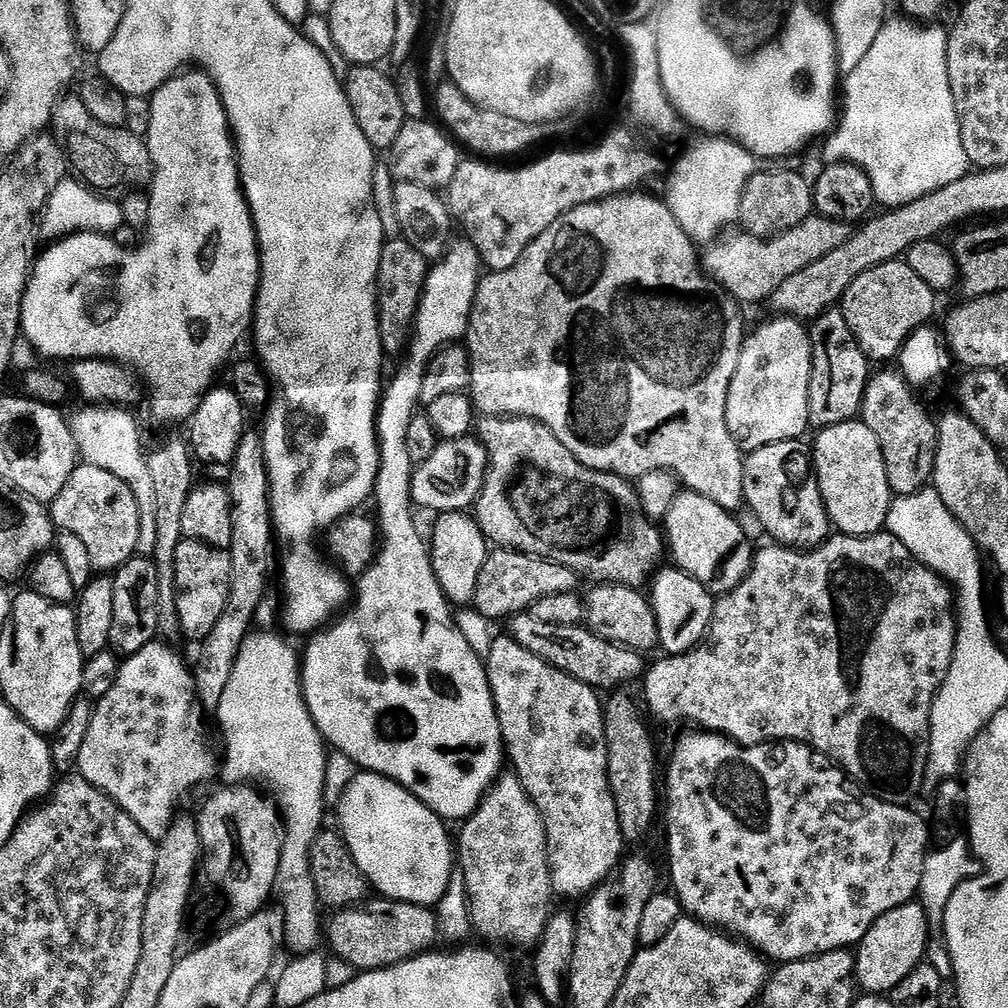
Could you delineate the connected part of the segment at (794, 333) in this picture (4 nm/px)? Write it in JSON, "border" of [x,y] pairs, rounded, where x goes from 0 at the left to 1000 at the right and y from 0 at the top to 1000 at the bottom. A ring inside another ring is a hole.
{"border":[[[781,315],[782,317],[762,317],[755,325],[750,325],[741,330],[738,335],[738,342],[734,348],[732,355],[732,367],[728,367],[728,375],[724,379],[724,387],[722,388],[722,398],[720,399],[720,419],[724,431],[728,435],[728,438],[739,449],[752,446],[756,442],[764,442],[772,438],[780,438],[781,437],[795,436],[799,431],[798,428],[803,428],[802,420],[802,400],[804,399],[804,375],[806,374],[806,334],[803,326],[799,324],[795,318],[789,315]]]}

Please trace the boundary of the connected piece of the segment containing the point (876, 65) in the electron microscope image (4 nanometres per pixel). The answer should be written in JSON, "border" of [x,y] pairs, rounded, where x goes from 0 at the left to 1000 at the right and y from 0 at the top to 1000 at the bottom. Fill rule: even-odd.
{"border":[[[882,19],[874,28],[874,33],[867,41],[867,46],[859,53],[845,72],[838,74],[835,79],[835,110],[831,122],[824,128],[823,134],[816,140],[818,160],[840,161],[849,163],[865,182],[865,193],[870,199],[877,201],[878,207],[894,206],[896,202],[907,200],[927,188],[935,188],[935,185],[942,185],[942,181],[950,181],[950,177],[959,175],[962,170],[958,145],[954,145],[954,129],[950,109],[946,105],[946,93],[942,89],[942,73],[940,72],[940,32],[933,28],[911,28],[902,19]]]}

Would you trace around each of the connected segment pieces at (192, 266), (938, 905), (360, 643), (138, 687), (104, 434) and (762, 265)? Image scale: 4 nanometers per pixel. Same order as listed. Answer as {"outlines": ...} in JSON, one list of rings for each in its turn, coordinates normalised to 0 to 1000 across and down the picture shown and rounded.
{"outlines":[[[[183,69],[183,70],[180,70],[180,71],[179,71],[179,72],[178,72],[178,73],[176,73],[176,74],[174,74],[174,75],[172,75],[172,76],[171,76],[171,78],[169,78],[169,79],[167,79],[167,80],[166,80],[166,81],[164,81],[164,82],[163,82],[163,83],[162,83],[162,85],[160,85],[160,86],[159,86],[159,87],[157,87],[157,88],[155,88],[155,90],[154,90],[154,91],[152,91],[152,92],[151,92],[151,94],[150,94],[150,96],[149,96],[149,98],[150,98],[150,100],[151,100],[151,104],[150,104],[150,105],[149,105],[149,129],[148,129],[148,130],[147,130],[147,133],[146,133],[146,136],[145,136],[145,142],[146,142],[146,145],[147,145],[147,148],[148,148],[148,149],[149,149],[149,157],[150,157],[150,158],[151,158],[151,182],[150,182],[150,184],[149,184],[149,193],[148,193],[148,194],[147,194],[147,203],[148,203],[148,204],[149,204],[149,220],[148,220],[148,221],[147,221],[147,229],[146,229],[146,231],[145,231],[145,233],[144,233],[144,234],[143,234],[143,235],[142,235],[142,238],[141,238],[141,241],[140,241],[140,242],[139,242],[139,243],[138,243],[138,244],[136,244],[136,245],[123,245],[123,244],[121,244],[121,243],[115,243],[115,242],[114,242],[114,241],[113,241],[113,239],[112,239],[112,238],[111,238],[111,236],[110,236],[110,233],[107,233],[107,232],[100,232],[100,231],[98,231],[98,230],[77,230],[77,231],[74,231],[74,232],[72,232],[72,233],[69,233],[69,234],[64,234],[64,235],[63,235],[63,236],[60,236],[60,237],[57,237],[57,238],[56,238],[56,239],[55,239],[55,240],[52,240],[52,241],[49,241],[49,242],[52,242],[52,243],[50,243],[50,244],[49,244],[49,246],[48,246],[48,247],[46,247],[46,248],[45,248],[45,250],[44,250],[44,251],[42,251],[42,252],[41,252],[41,254],[40,254],[40,251],[39,251],[39,253],[37,253],[37,254],[36,254],[36,255],[35,255],[35,258],[34,258],[34,261],[33,261],[33,263],[32,263],[32,265],[31,265],[31,267],[30,267],[30,269],[29,269],[29,272],[28,272],[28,283],[27,283],[27,284],[26,284],[26,288],[25,288],[25,289],[24,289],[24,295],[23,295],[23,296],[22,296],[22,304],[21,304],[21,305],[20,305],[20,327],[21,327],[21,330],[22,330],[22,333],[23,333],[23,336],[24,336],[24,337],[25,337],[25,338],[26,338],[26,337],[27,337],[27,336],[28,336],[28,337],[29,337],[29,339],[30,339],[30,340],[32,340],[32,341],[33,341],[33,343],[34,343],[34,344],[36,344],[36,345],[37,345],[37,347],[38,347],[38,348],[40,348],[40,349],[41,349],[41,351],[42,351],[42,352],[44,352],[44,353],[53,353],[53,355],[54,355],[54,356],[56,356],[56,357],[67,357],[67,358],[66,358],[66,359],[74,359],[74,358],[76,358],[76,357],[113,357],[113,358],[115,358],[115,360],[117,360],[117,361],[121,361],[121,362],[124,362],[124,363],[126,363],[126,364],[127,364],[127,365],[128,365],[128,366],[131,366],[131,367],[134,367],[134,368],[135,368],[135,369],[136,369],[136,370],[138,370],[138,372],[139,372],[139,373],[140,373],[140,374],[141,374],[141,377],[142,377],[142,373],[141,373],[141,372],[143,372],[143,377],[144,377],[144,378],[143,378],[143,377],[142,377],[142,380],[143,380],[143,381],[144,381],[144,382],[145,382],[145,385],[146,385],[146,381],[145,381],[145,380],[147,380],[147,385],[148,385],[148,387],[149,387],[149,388],[151,388],[151,409],[152,409],[152,411],[153,411],[153,412],[155,412],[155,413],[156,413],[156,415],[157,415],[157,416],[159,416],[159,417],[183,417],[183,418],[186,418],[186,417],[187,417],[187,416],[188,416],[188,415],[189,415],[189,413],[190,413],[190,412],[192,412],[192,410],[194,410],[194,404],[195,404],[195,403],[196,403],[196,402],[197,402],[197,401],[198,401],[198,398],[199,398],[199,397],[201,397],[201,396],[202,396],[202,392],[203,392],[203,391],[204,391],[204,390],[206,390],[206,389],[207,389],[207,388],[208,388],[208,386],[209,386],[209,385],[210,385],[210,384],[211,384],[211,381],[212,381],[212,378],[210,378],[210,376],[212,376],[212,375],[213,375],[213,373],[214,373],[214,368],[216,368],[216,367],[217,367],[217,365],[218,365],[218,364],[220,364],[220,363],[221,363],[221,361],[222,361],[222,360],[224,360],[224,361],[223,361],[223,362],[225,362],[225,361],[226,361],[226,360],[227,360],[227,357],[226,357],[226,352],[228,352],[228,351],[229,351],[229,349],[230,349],[230,348],[232,348],[232,347],[233,347],[233,345],[234,345],[234,340],[236,340],[236,339],[237,339],[237,337],[238,337],[238,336],[240,336],[240,335],[241,335],[241,333],[242,333],[242,332],[244,332],[244,331],[245,331],[245,329],[246,329],[246,332],[247,332],[247,329],[248,329],[248,326],[249,326],[249,325],[250,325],[250,324],[251,324],[251,321],[252,321],[252,314],[253,314],[253,312],[254,312],[254,293],[255,293],[255,292],[256,292],[256,288],[257,288],[257,287],[258,287],[258,243],[257,243],[257,242],[255,242],[255,241],[254,241],[254,221],[253,221],[253,220],[251,220],[251,219],[250,219],[250,210],[249,210],[249,208],[247,208],[247,207],[246,207],[246,198],[245,198],[245,196],[244,196],[244,195],[243,195],[243,194],[242,194],[242,188],[241,188],[241,186],[240,186],[240,184],[239,184],[239,181],[238,181],[238,164],[237,164],[237,162],[236,162],[236,156],[235,156],[235,154],[234,154],[234,145],[233,145],[233,142],[232,142],[232,136],[231,136],[231,133],[230,133],[230,128],[229,128],[229,126],[228,126],[228,124],[227,124],[227,121],[226,121],[226,114],[225,114],[225,113],[224,113],[224,109],[223,109],[223,108],[222,108],[222,102],[221,102],[221,101],[220,101],[220,97],[219,97],[219,96],[218,96],[218,91],[217,91],[217,90],[216,90],[216,88],[214,88],[214,83],[213,83],[213,82],[212,82],[212,81],[211,81],[211,79],[210,79],[210,78],[208,78],[208,77],[207,77],[207,75],[206,75],[206,72],[205,72],[205,71],[203,71],[203,70],[201,70],[201,69]]],[[[941,832],[937,838],[938,841],[922,844],[917,862],[915,863],[915,875],[911,886],[911,896],[917,901],[917,906],[921,912],[921,942],[919,945],[919,955],[927,958],[927,962],[931,962],[933,969],[938,974],[943,973],[946,969],[946,954],[942,950],[942,942],[938,935],[938,923],[937,922],[937,908],[938,907],[938,899],[942,895],[942,891],[946,887],[946,883],[950,883],[950,879],[954,875],[964,872],[966,869],[972,868],[974,858],[971,853],[964,847],[964,843],[959,832],[953,833]]],[[[463,240],[449,246],[447,243],[438,256],[426,265],[421,290],[413,305],[411,324],[403,341],[402,357],[390,371],[389,378],[386,381],[384,378],[373,411],[373,441],[377,451],[371,485],[373,508],[377,511],[375,547],[355,572],[354,579],[357,580],[354,583],[352,580],[351,594],[344,606],[307,634],[311,635],[302,651],[300,647],[298,668],[302,695],[322,735],[332,745],[345,749],[354,763],[373,766],[395,776],[411,787],[428,806],[435,807],[444,815],[459,815],[468,809],[480,787],[497,769],[496,761],[502,758],[502,747],[481,656],[471,649],[452,623],[449,604],[435,581],[435,573],[431,573],[426,541],[422,533],[421,536],[417,533],[413,516],[409,513],[411,461],[407,450],[403,450],[403,427],[418,404],[419,375],[425,360],[437,346],[463,334],[468,297],[472,295],[474,281],[472,269],[477,266],[472,245]]],[[[159,638],[141,641],[141,645],[120,658],[113,681],[109,681],[100,694],[94,695],[89,724],[85,724],[85,732],[81,735],[81,744],[74,760],[80,772],[107,789],[153,835],[160,833],[175,814],[183,789],[189,782],[196,781],[201,774],[208,773],[210,765],[216,762],[215,747],[213,750],[206,743],[206,734],[190,707],[196,702],[190,664],[184,652],[182,655],[173,644]]],[[[89,403],[85,407],[69,417],[76,449],[81,453],[82,459],[97,462],[97,466],[109,466],[113,474],[119,474],[129,484],[136,506],[139,507],[139,533],[135,547],[141,552],[154,553],[157,498],[153,494],[153,478],[149,474],[145,443],[139,438],[139,425],[135,422],[134,415],[127,410],[130,408],[120,404]]],[[[807,212],[792,224],[775,229],[765,236],[755,236],[745,232],[722,233],[715,233],[701,243],[702,251],[699,254],[697,251],[696,262],[701,273],[709,281],[742,303],[749,298],[761,299],[766,291],[772,288],[772,284],[780,280],[780,276],[792,272],[792,268],[800,268],[804,260],[819,256],[823,248],[831,248],[831,244],[835,244],[835,240],[841,238],[843,226],[834,217]]]]}

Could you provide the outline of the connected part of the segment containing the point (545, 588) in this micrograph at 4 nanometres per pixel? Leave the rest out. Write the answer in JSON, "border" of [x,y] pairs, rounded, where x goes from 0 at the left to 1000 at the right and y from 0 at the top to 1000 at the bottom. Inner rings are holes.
{"border":[[[493,543],[485,547],[478,562],[478,569],[474,569],[470,603],[487,617],[500,617],[515,607],[525,606],[530,597],[546,589],[571,587],[571,575],[573,576],[573,568],[560,560],[537,556],[535,552],[525,552],[523,548],[514,548],[510,544]]]}

